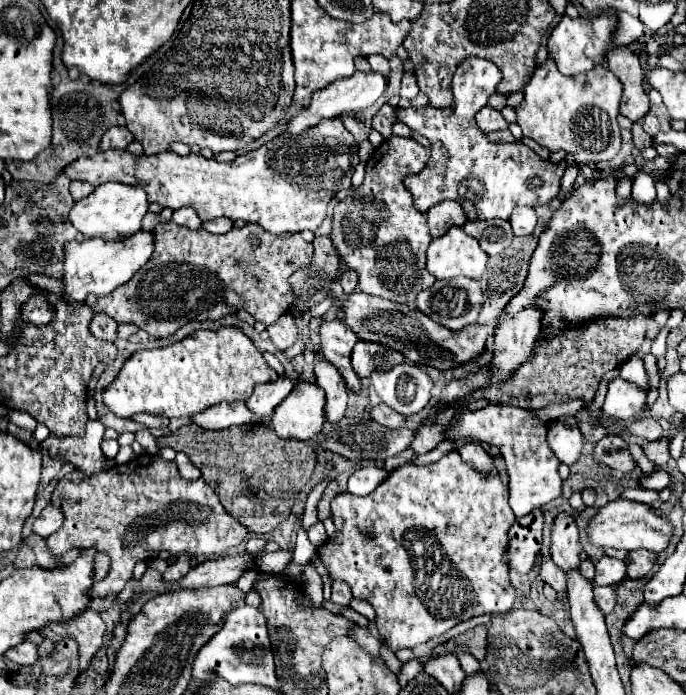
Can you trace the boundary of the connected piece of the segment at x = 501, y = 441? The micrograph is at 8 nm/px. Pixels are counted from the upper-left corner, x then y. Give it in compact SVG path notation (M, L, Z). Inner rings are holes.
M491 403L479 411L465 411L457 417L457 425L447 431L447 439L465 437L479 439L493 447L499 447L509 475L509 505L517 517L527 515L535 507L543 507L561 495L561 477L557 473L559 459L547 443L547 423L541 423L533 409L521 409L515 405Z

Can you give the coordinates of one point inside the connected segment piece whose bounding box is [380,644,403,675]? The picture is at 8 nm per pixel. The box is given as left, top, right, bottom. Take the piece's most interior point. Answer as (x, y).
(387, 655)

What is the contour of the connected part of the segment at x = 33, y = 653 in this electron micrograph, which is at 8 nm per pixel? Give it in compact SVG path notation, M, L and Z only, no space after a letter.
M23 641L21 645L17 645L17 649L9 649L9 653L5 653L7 659L11 659L17 665L35 665L39 661L39 653L37 653L37 645L31 641Z

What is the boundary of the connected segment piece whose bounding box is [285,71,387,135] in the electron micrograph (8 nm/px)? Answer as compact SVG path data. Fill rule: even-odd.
M371 71L371 73L355 73L353 77L347 77L347 79L341 79L341 81L335 81L333 85L313 93L311 97L311 105L301 109L291 121L285 123L285 131L289 135L297 135L309 127L315 127L317 123L321 123L323 119L339 119L343 113L357 113L357 111L363 111L367 107L371 107L385 91L387 87L387 81L383 75Z

